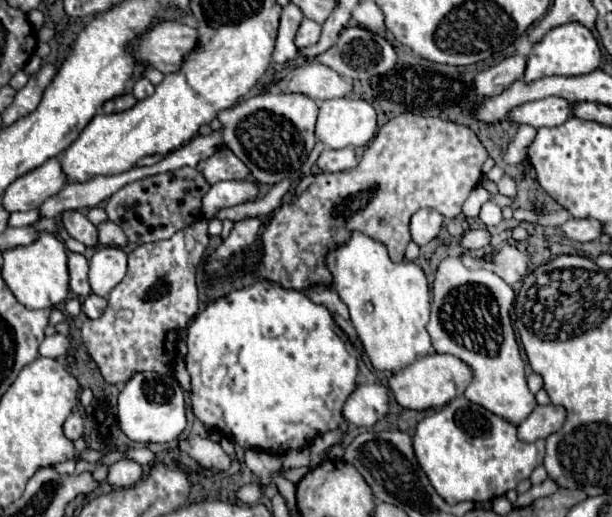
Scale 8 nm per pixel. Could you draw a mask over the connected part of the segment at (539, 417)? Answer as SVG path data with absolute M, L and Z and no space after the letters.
M537 405L535 411L527 419L523 419L517 427L517 435L521 441L537 441L545 439L551 433L559 431L565 421L565 409L557 405Z

